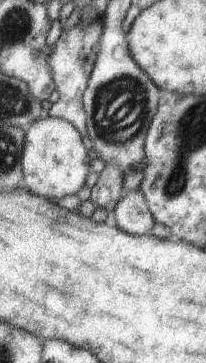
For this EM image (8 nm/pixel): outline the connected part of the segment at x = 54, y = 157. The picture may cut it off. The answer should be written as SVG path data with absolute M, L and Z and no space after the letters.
M49 115L39 118L25 132L21 162L24 188L53 201L76 194L92 171L87 151L81 134L70 121Z

